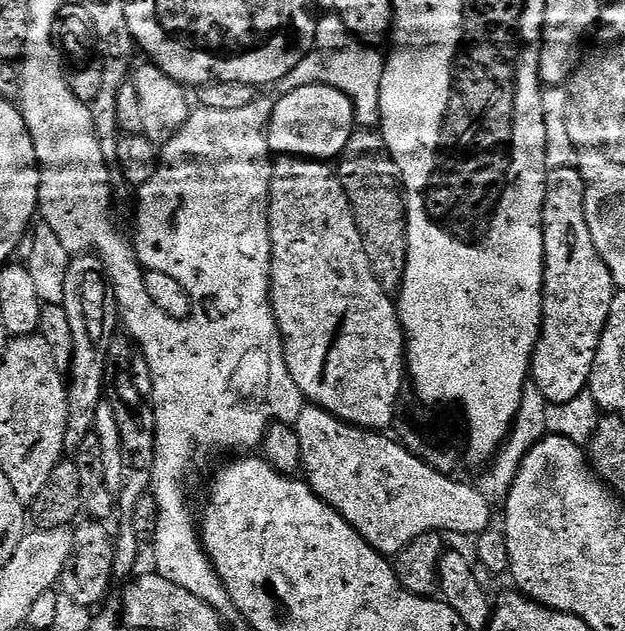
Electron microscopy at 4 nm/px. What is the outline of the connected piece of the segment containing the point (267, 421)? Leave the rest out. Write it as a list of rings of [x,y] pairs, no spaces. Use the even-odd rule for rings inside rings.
[[[36,17],[36,29],[32,29],[32,45],[24,45],[24,56],[28,58],[28,69],[18,69],[18,79],[20,79],[20,101],[18,100],[18,108],[26,127],[30,131],[30,139],[34,143],[34,151],[36,152],[36,164],[40,167],[40,203],[38,206],[39,216],[42,218],[43,224],[50,227],[50,231],[54,231],[54,235],[58,235],[58,243],[62,243],[62,247],[66,247],[69,255],[94,255],[96,260],[102,266],[102,272],[110,282],[110,293],[114,298],[115,306],[118,310],[119,320],[128,328],[128,333],[134,340],[140,344],[140,349],[144,352],[144,361],[148,364],[148,373],[152,376],[152,397],[150,393],[150,404],[152,407],[152,414],[154,415],[154,423],[156,424],[156,454],[154,455],[154,467],[152,468],[152,487],[150,490],[151,500],[156,500],[156,534],[152,537],[152,557],[156,560],[154,565],[155,572],[160,573],[170,583],[174,583],[178,587],[182,587],[186,591],[190,591],[190,595],[198,595],[198,599],[202,599],[207,605],[214,605],[217,607],[224,607],[229,604],[228,593],[224,590],[224,584],[220,582],[220,576],[216,574],[216,570],[212,568],[212,560],[208,557],[207,551],[204,550],[204,542],[200,540],[200,531],[198,528],[197,518],[192,518],[192,509],[188,506],[188,493],[184,490],[184,480],[192,473],[192,468],[196,465],[196,460],[199,457],[204,457],[208,453],[208,449],[244,449],[240,451],[252,451],[252,449],[261,444],[264,439],[264,433],[269,425],[274,422],[274,414],[280,413],[280,405],[284,405],[284,401],[292,401],[292,385],[294,379],[290,375],[290,371],[286,367],[286,359],[284,358],[284,338],[280,336],[280,328],[276,322],[275,315],[272,314],[272,309],[264,309],[264,313],[252,313],[252,317],[248,317],[247,311],[244,313],[245,321],[236,321],[236,325],[228,325],[228,329],[224,329],[224,321],[220,321],[220,325],[216,325],[216,320],[208,321],[207,319],[194,319],[191,315],[177,319],[174,317],[167,317],[163,311],[156,306],[154,301],[150,299],[150,295],[144,286],[144,279],[142,276],[142,266],[136,260],[135,248],[130,247],[130,243],[124,239],[120,234],[120,229],[116,226],[116,221],[112,218],[112,201],[114,202],[113,182],[108,181],[108,169],[110,169],[109,162],[105,161],[102,151],[99,149],[99,140],[96,137],[94,123],[91,119],[91,111],[89,106],[78,99],[78,95],[74,95],[74,91],[70,91],[68,86],[68,74],[66,69],[56,69],[56,61],[52,61],[52,57],[48,57],[48,49],[44,49],[44,45],[36,45],[36,37],[44,37],[44,33],[40,33],[40,17]]]

